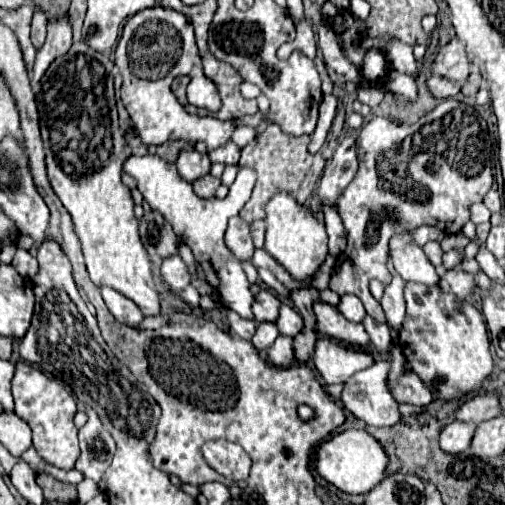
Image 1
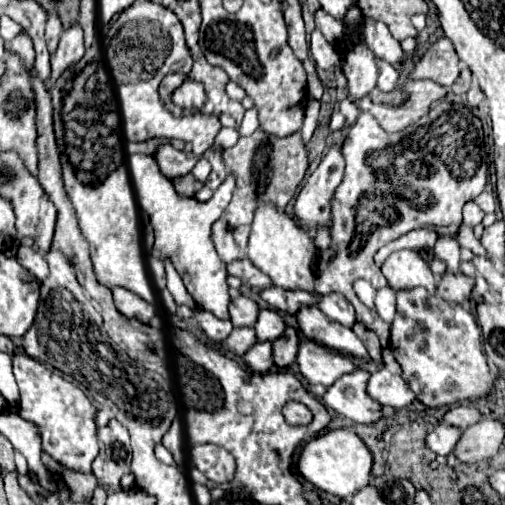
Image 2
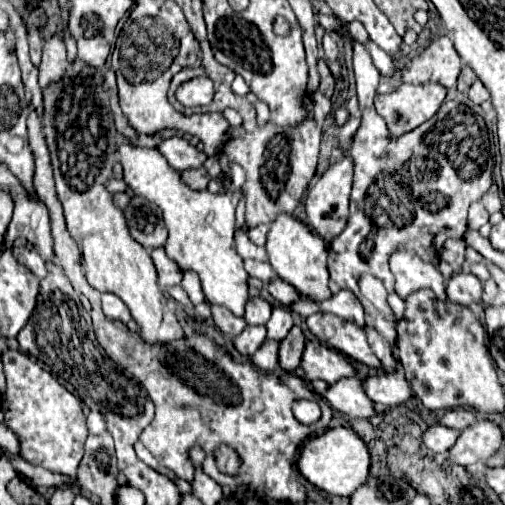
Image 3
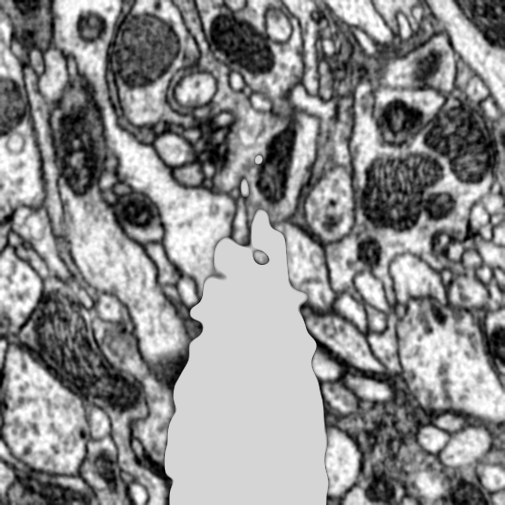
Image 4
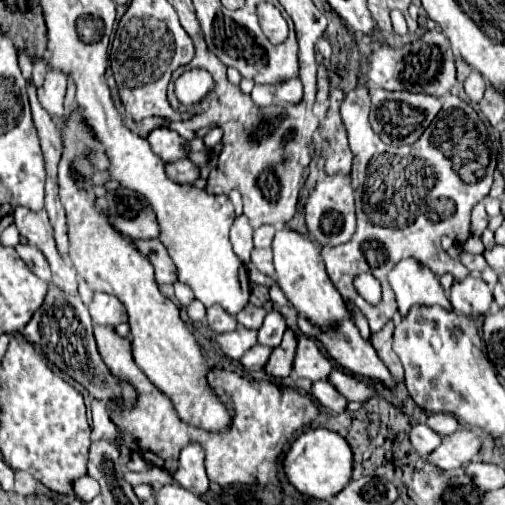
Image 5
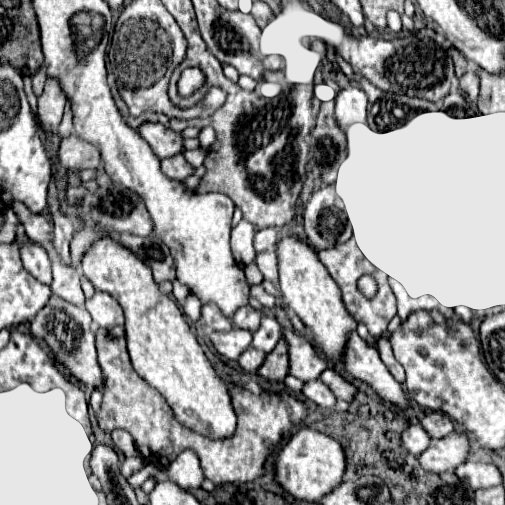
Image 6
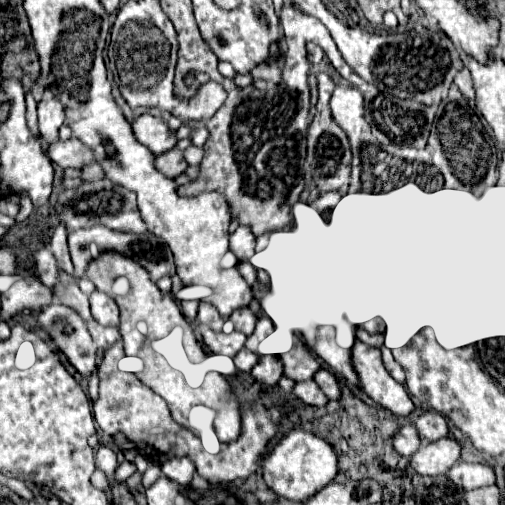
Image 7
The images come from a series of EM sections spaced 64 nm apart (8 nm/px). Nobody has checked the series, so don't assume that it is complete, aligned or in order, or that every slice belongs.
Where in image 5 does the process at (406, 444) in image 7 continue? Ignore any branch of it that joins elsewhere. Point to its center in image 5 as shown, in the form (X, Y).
(424, 439)

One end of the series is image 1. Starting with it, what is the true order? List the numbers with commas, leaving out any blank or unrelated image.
1, 2, 3, 4, 5, 6, 7

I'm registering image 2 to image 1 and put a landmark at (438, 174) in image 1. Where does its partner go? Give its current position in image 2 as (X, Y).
(432, 175)

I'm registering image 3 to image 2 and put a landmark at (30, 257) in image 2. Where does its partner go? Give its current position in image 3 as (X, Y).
(26, 258)

